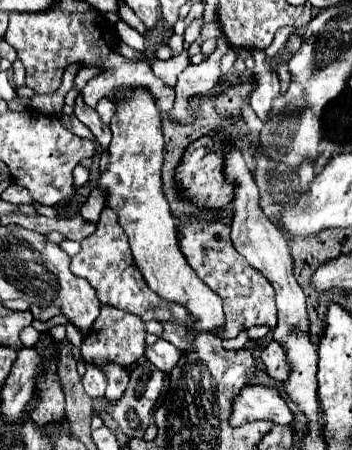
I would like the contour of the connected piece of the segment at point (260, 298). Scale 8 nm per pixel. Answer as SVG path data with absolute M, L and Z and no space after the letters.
M191 220L183 228L179 228L179 246L197 276L223 300L225 328L221 332L221 338L235 338L241 330L247 330L251 326L277 326L273 286L261 272L253 270L233 248L227 224Z

